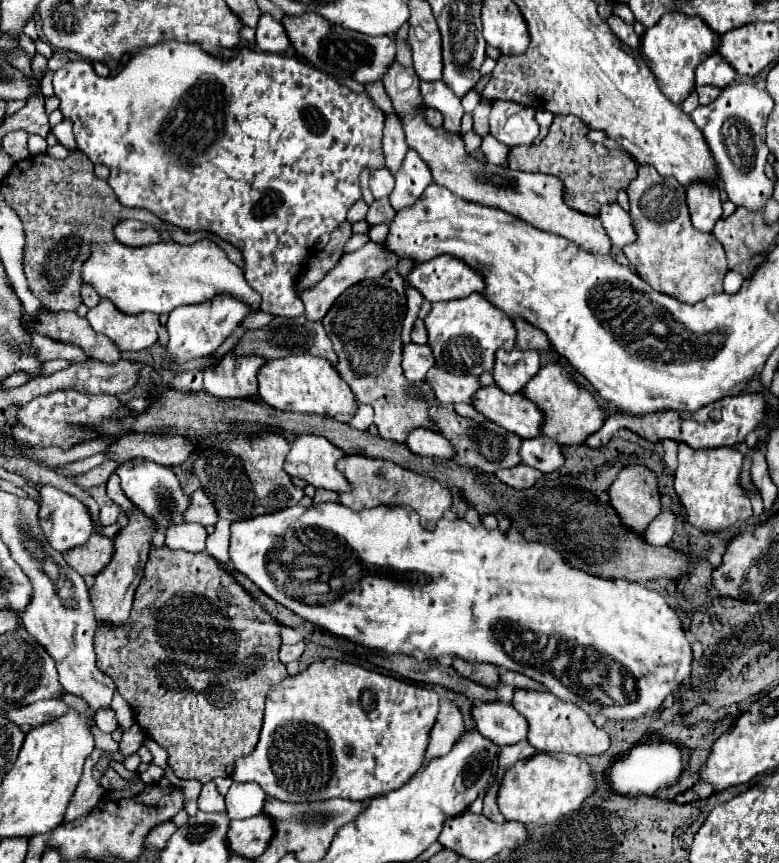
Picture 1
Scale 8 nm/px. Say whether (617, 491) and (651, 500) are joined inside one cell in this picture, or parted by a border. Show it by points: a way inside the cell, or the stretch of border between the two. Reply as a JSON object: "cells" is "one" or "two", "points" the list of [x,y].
{"cells":"one","points":[[634,493]]}

